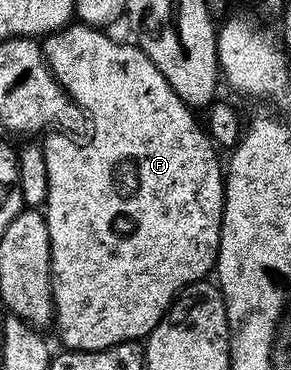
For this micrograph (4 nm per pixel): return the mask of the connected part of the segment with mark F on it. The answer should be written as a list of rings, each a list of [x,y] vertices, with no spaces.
[[[72,23],[67,27],[58,29],[54,33],[47,34],[42,41],[42,50],[44,58],[48,61],[48,66],[52,74],[56,76],[56,82],[65,89],[69,97],[80,106],[81,110],[92,120],[92,138],[85,145],[79,145],[75,141],[75,136],[65,135],[60,131],[52,131],[43,138],[44,158],[46,159],[46,179],[48,180],[48,200],[46,202],[46,216],[48,218],[48,230],[50,231],[50,255],[52,256],[52,308],[54,310],[54,330],[60,336],[61,346],[64,349],[77,349],[78,351],[98,351],[105,349],[111,345],[117,345],[123,341],[140,341],[147,338],[152,328],[164,318],[168,312],[169,305],[172,304],[174,298],[179,294],[180,290],[187,285],[193,285],[195,281],[207,278],[213,272],[216,264],[216,252],[220,250],[220,224],[222,223],[222,215],[224,214],[224,175],[225,170],[222,168],[222,157],[218,152],[217,146],[213,145],[211,137],[208,136],[205,126],[196,122],[197,114],[185,105],[182,99],[178,99],[178,95],[170,87],[170,83],[166,83],[166,79],[162,75],[162,71],[158,71],[158,67],[154,67],[154,63],[150,63],[150,59],[140,50],[139,45],[124,41],[115,41],[112,37],[107,37],[105,30],[100,27],[93,27],[83,23]]]

